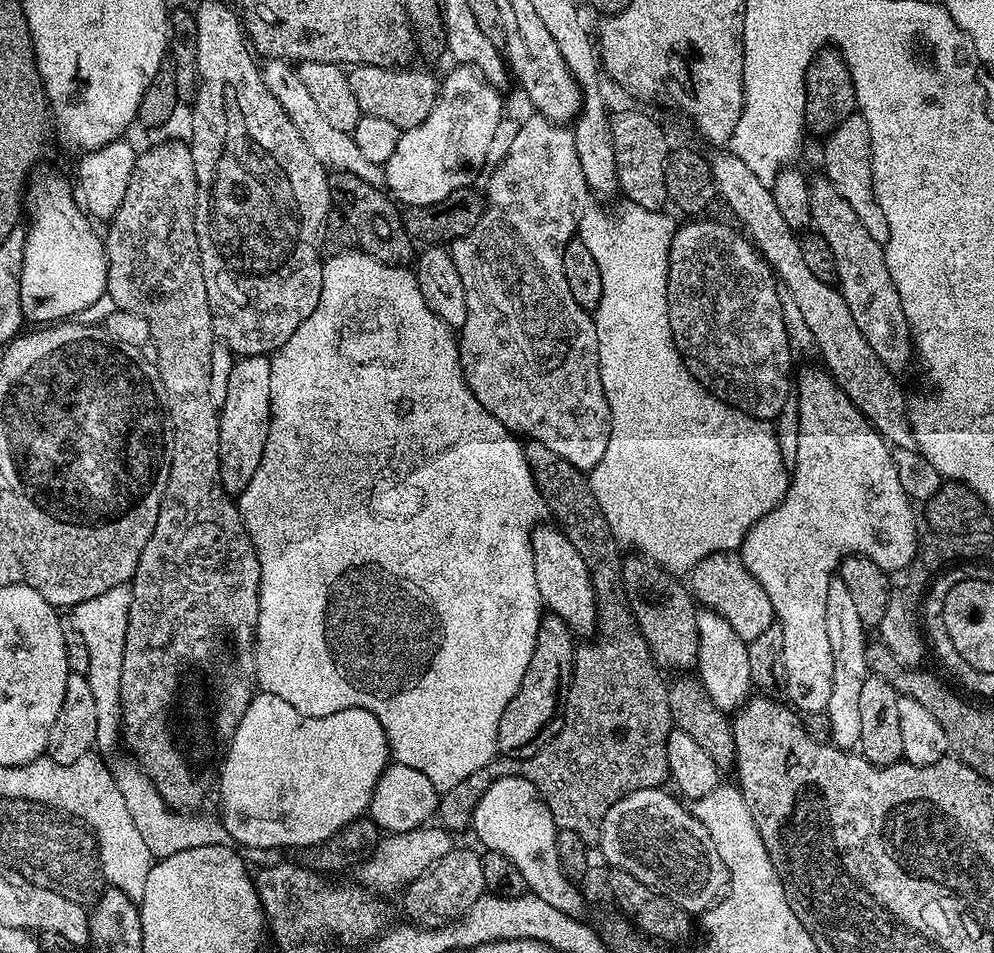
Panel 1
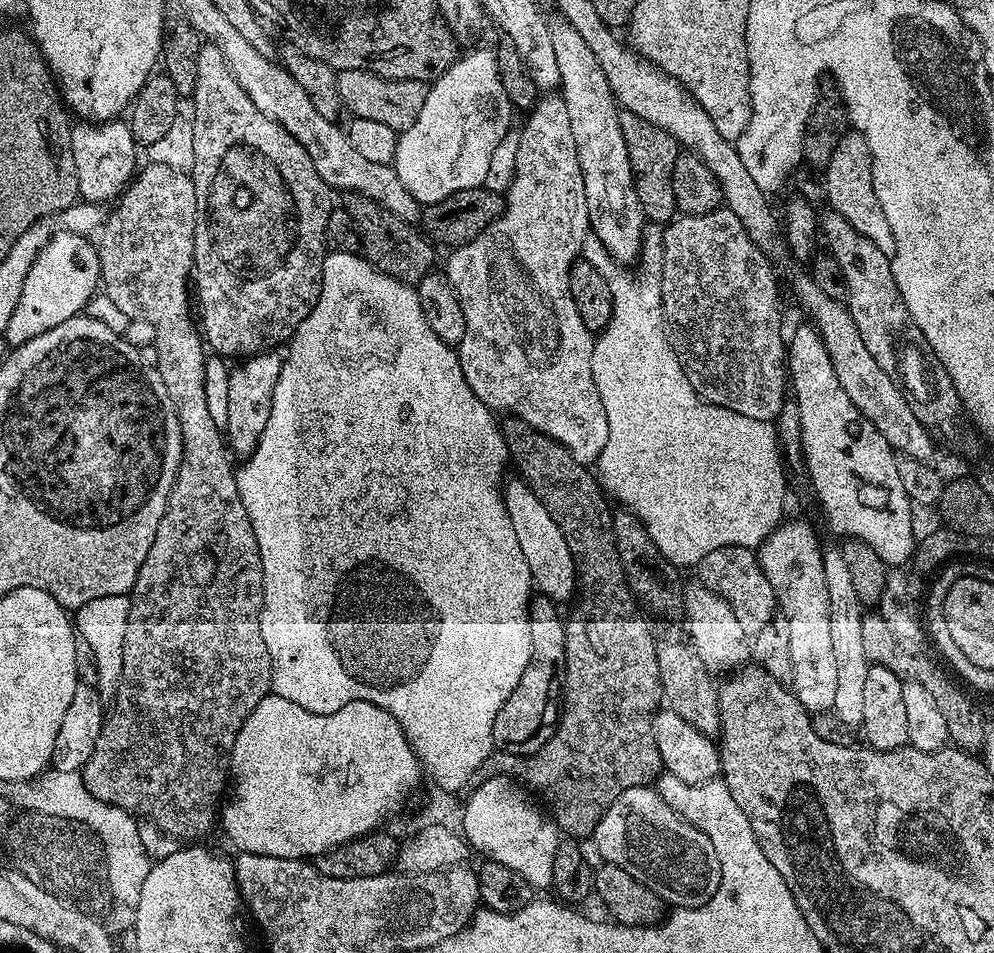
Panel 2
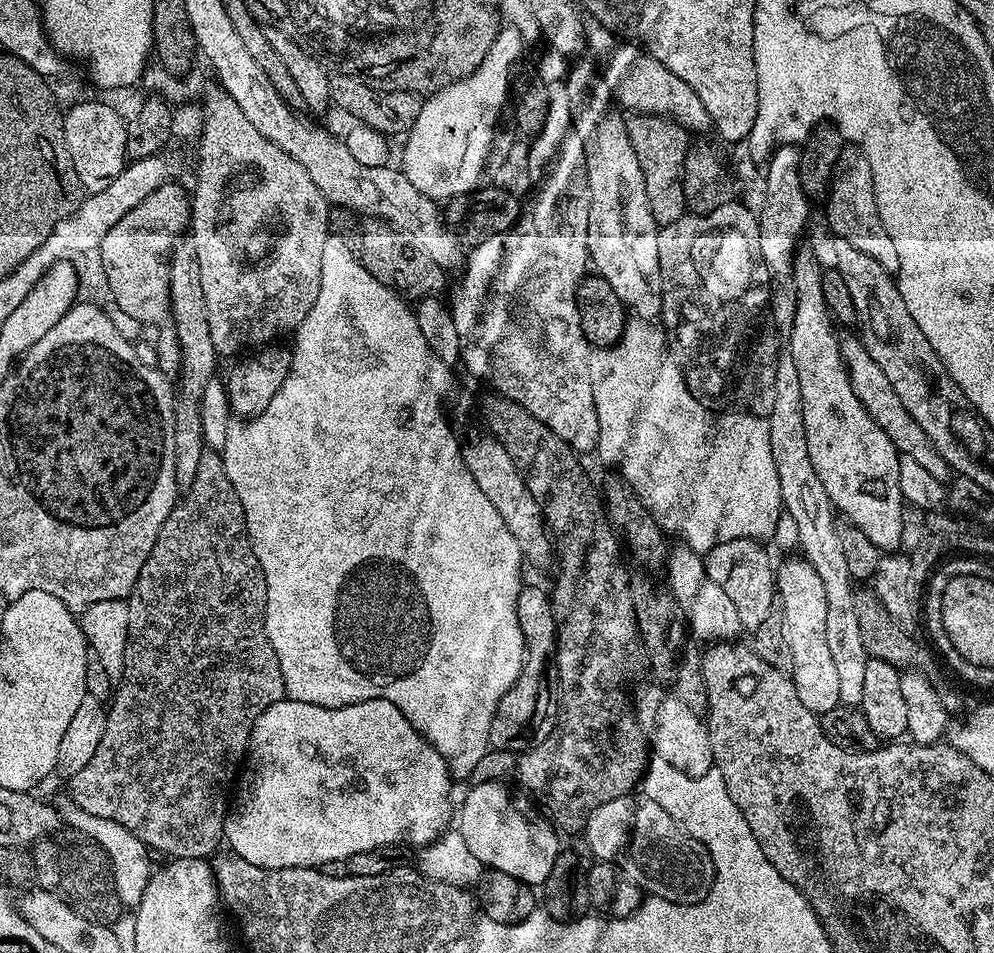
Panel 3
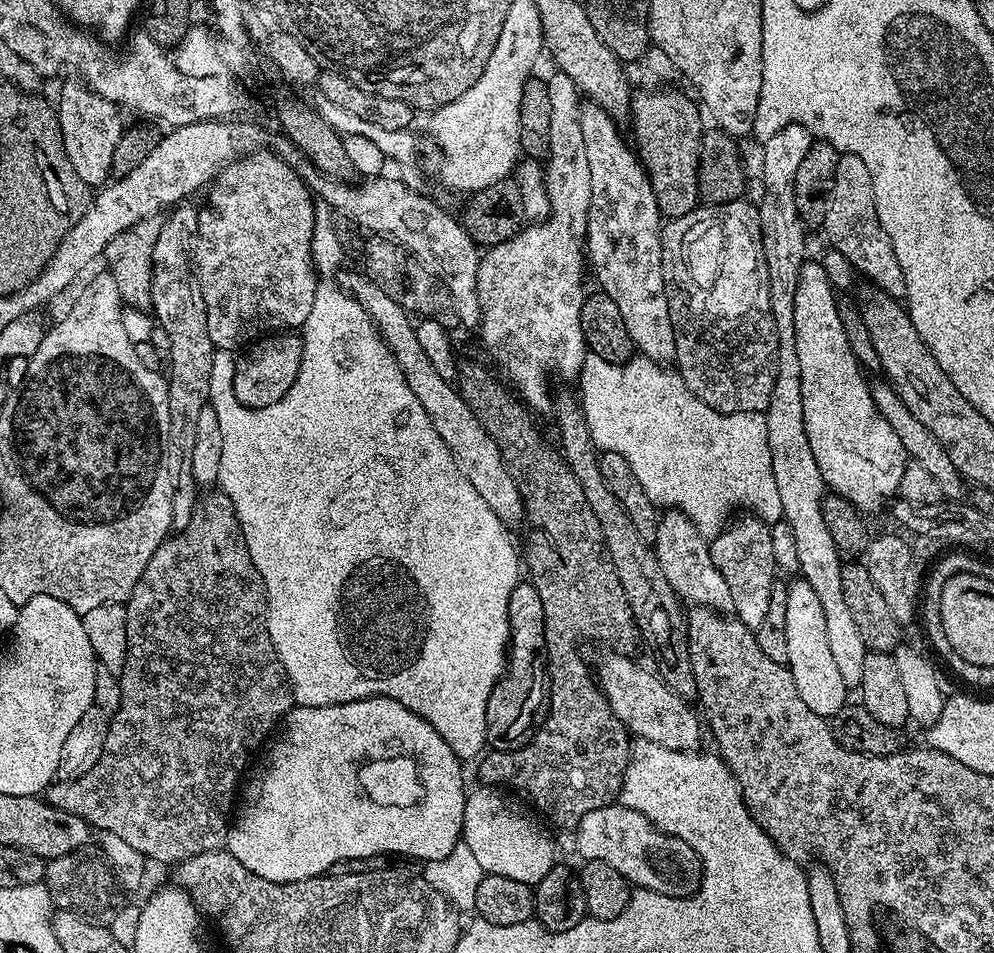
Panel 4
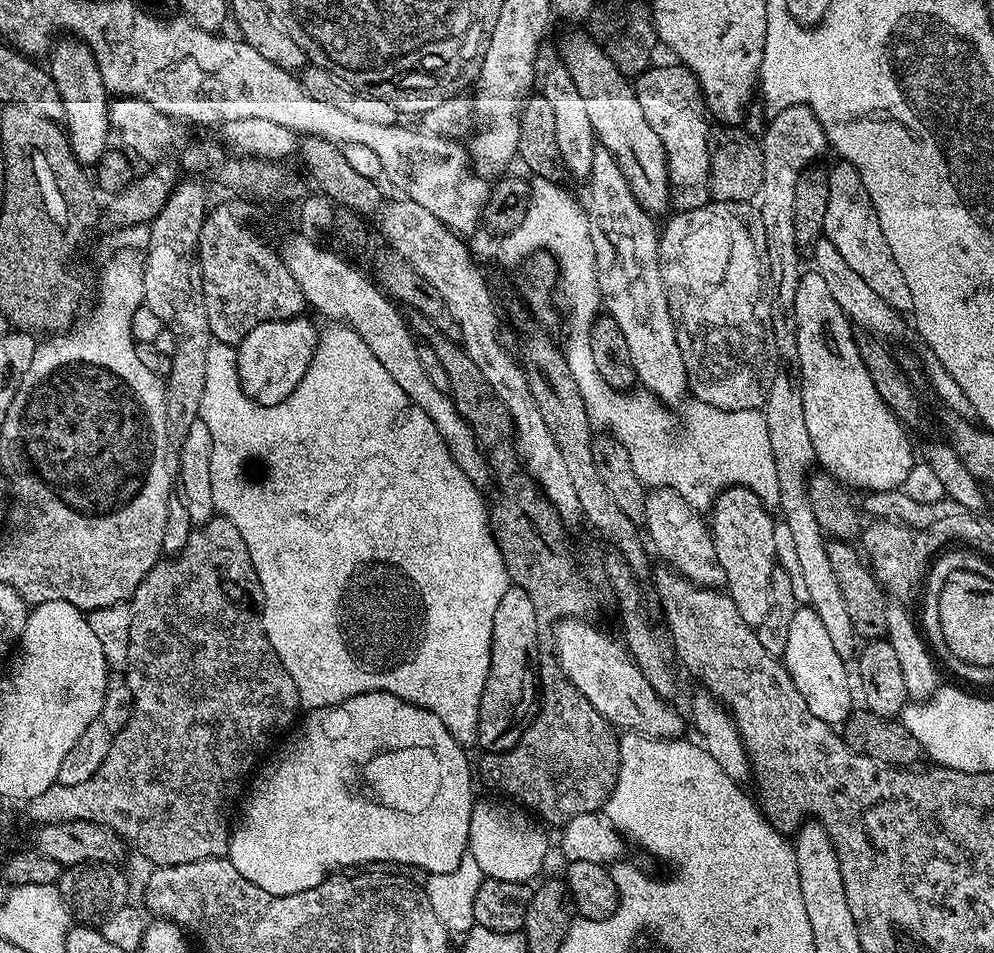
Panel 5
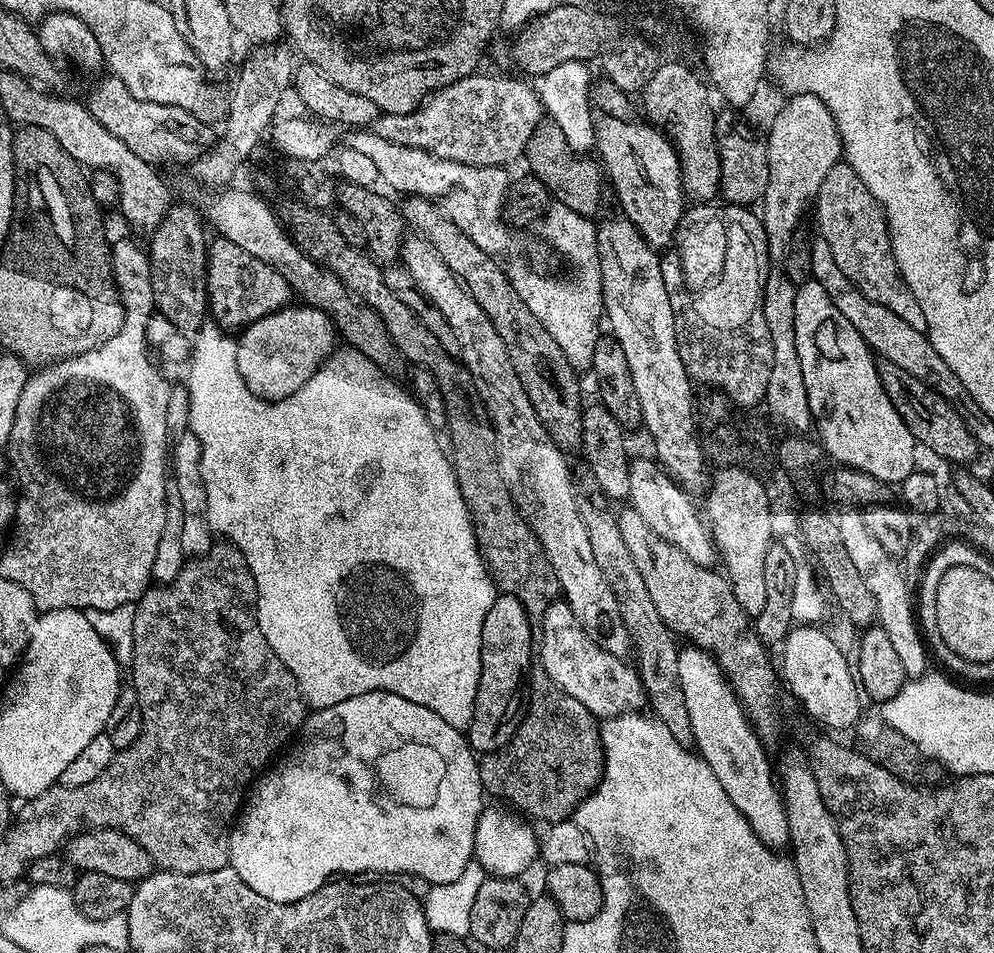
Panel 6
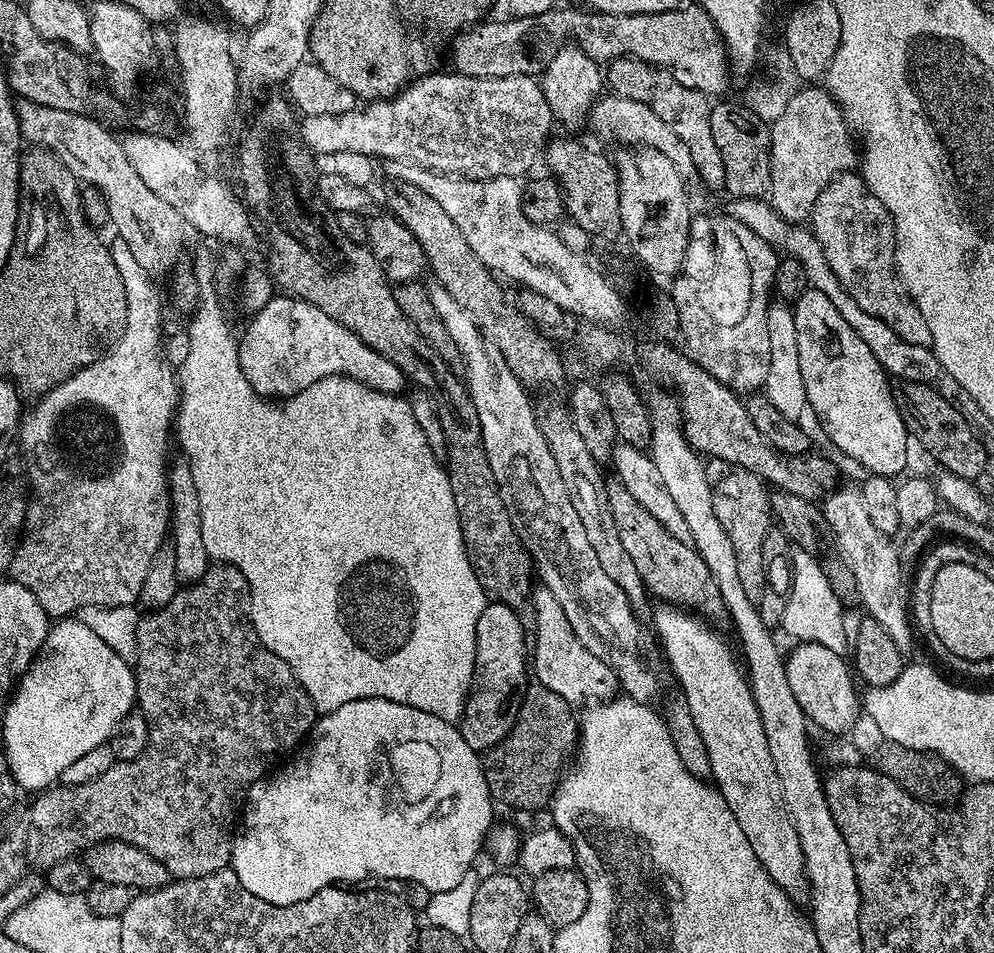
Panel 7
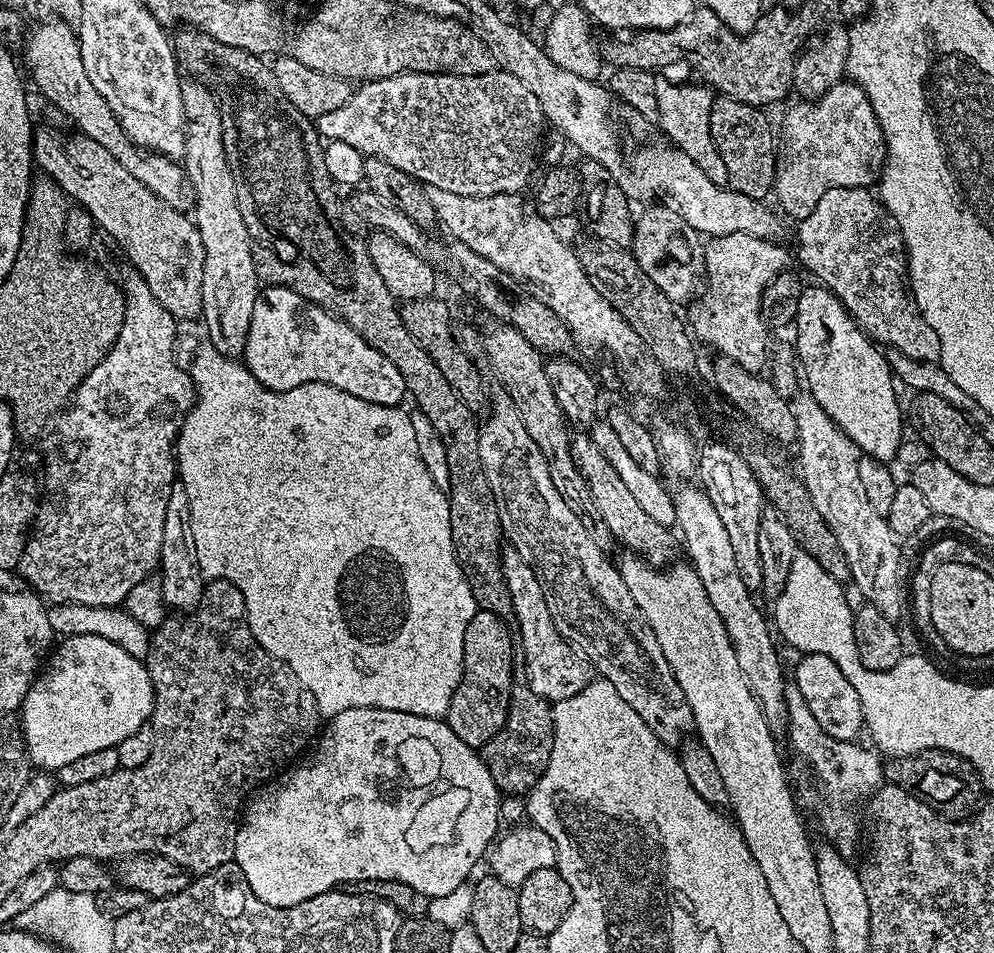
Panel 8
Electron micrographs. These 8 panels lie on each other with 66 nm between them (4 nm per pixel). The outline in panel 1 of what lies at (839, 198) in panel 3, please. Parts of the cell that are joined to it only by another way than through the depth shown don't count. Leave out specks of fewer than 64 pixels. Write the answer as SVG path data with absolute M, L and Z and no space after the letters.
M854 114L842 122L823 141L824 144L824 168L823 175L828 181L850 202L854 214L858 214L858 222L870 230L870 234L879 244L888 241L888 227L886 226L886 214L882 214L882 206L878 206L878 198L872 189L872 143L870 142L870 130L866 126L864 117Z

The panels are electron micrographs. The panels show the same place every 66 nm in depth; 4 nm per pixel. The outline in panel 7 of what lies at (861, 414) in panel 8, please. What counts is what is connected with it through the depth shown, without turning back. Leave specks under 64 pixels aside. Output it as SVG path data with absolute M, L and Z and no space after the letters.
M814 287L794 301L794 326L798 330L798 366L802 366L810 412L820 419L829 442L842 455L857 460L865 473L899 477L908 464L910 437L894 402L893 381L878 358L870 354L870 346L838 314L834 302Z

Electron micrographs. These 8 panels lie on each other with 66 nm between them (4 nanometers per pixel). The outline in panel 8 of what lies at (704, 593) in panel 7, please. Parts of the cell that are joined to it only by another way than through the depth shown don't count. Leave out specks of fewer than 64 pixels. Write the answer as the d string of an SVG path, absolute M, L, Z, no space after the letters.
M573 435L572 453L582 478L586 478L586 486L590 490L595 513L600 517L600 522L607 526L609 537L613 541L621 540L628 547L629 553L635 554L657 570L671 565L677 559L677 537L675 535L672 537L668 533L671 532L669 525L654 522L654 518L650 518L650 514L646 514L646 510L642 510L641 504L635 500L632 491L622 483L618 470L614 470L614 466L610 466L610 462L606 462L606 454L602 454L602 450L598 450L591 435Z

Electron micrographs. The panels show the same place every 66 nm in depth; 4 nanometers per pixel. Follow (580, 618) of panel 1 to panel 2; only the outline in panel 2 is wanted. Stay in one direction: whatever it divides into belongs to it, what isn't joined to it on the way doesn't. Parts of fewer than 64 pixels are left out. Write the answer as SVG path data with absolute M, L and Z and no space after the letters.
M515 478L503 485L504 509L514 526L514 536L518 538L518 550L522 550L522 558L526 558L526 566L532 575L535 591L551 600L571 601L577 595L576 563L570 554L570 546L566 546L566 538L562 538L562 530L558 530L558 522L550 518L550 510L538 502L532 489L523 479Z

